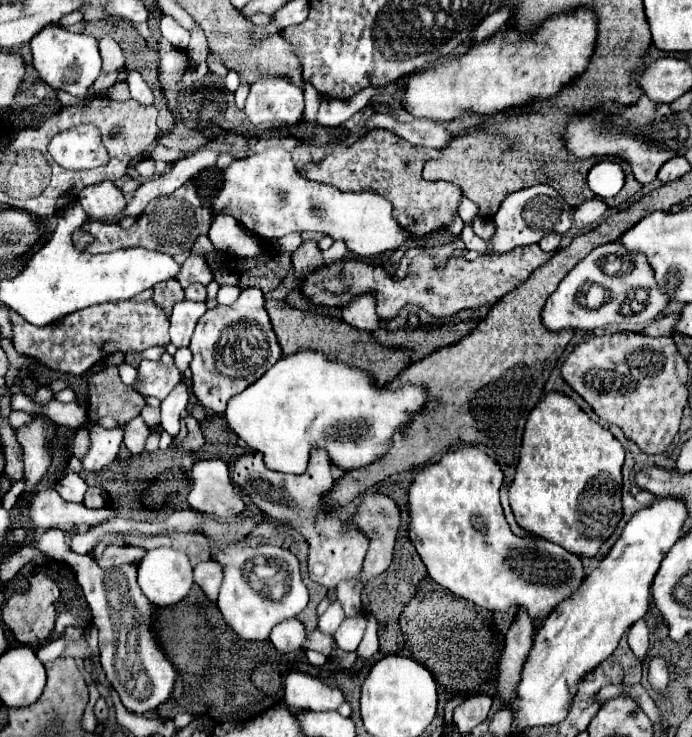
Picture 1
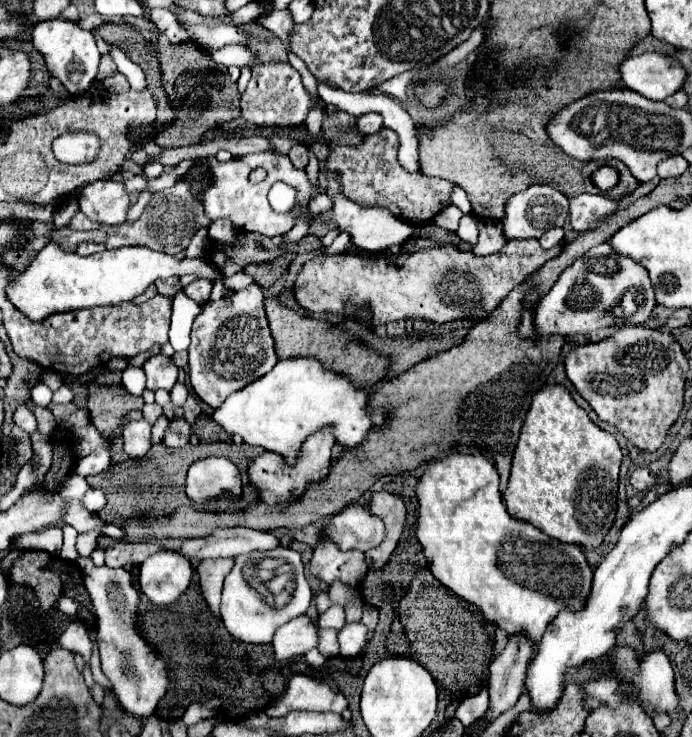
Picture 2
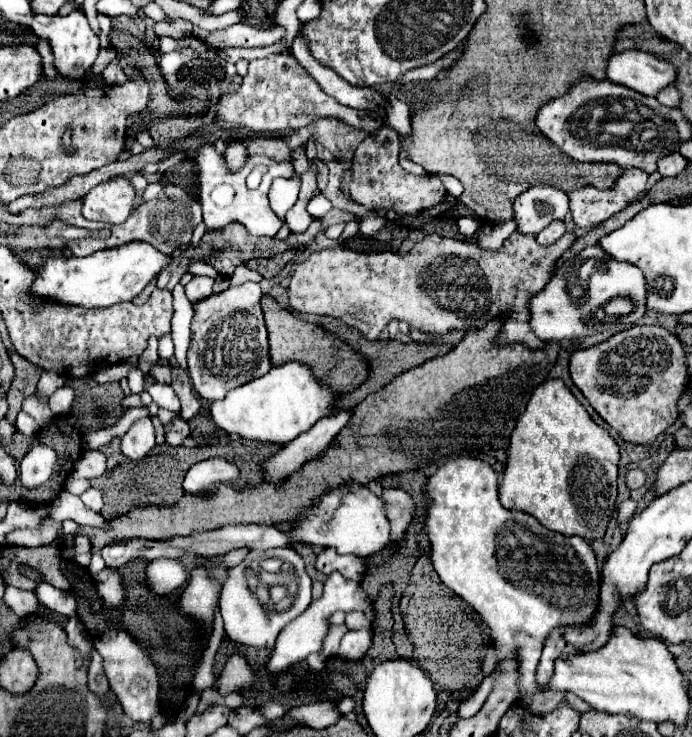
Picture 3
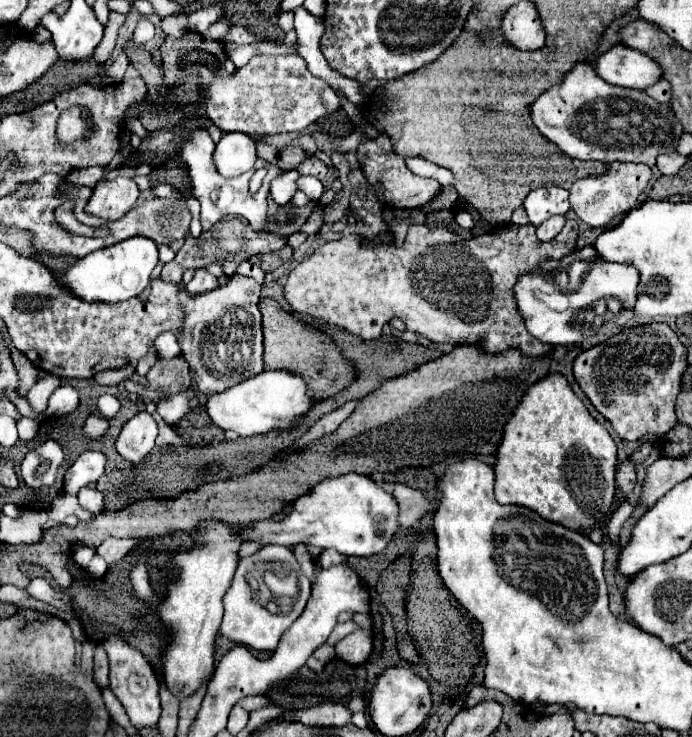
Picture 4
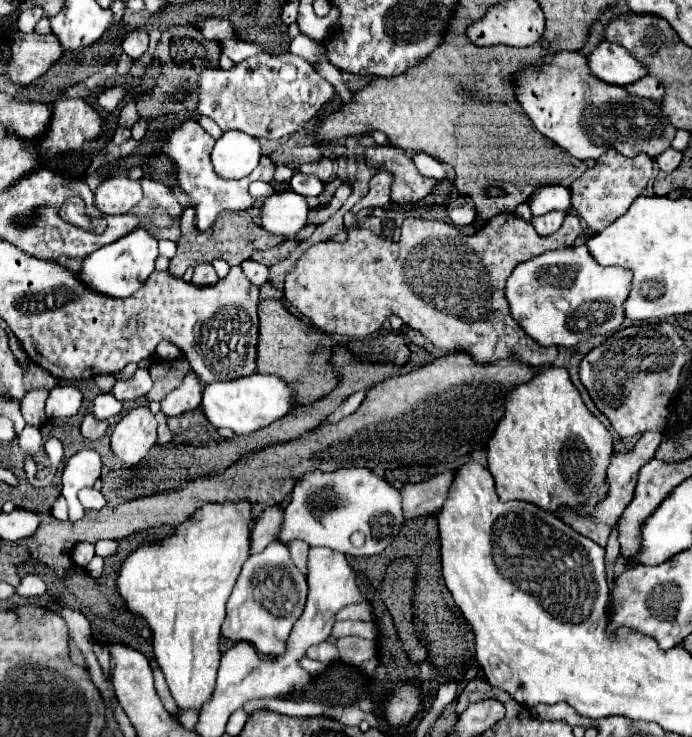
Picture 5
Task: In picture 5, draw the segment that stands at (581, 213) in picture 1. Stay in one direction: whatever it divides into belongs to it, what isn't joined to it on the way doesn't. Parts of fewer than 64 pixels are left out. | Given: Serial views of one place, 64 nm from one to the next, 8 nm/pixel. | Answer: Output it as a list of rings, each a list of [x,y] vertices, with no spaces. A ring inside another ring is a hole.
[[[610,148],[604,156],[600,156],[600,160],[596,160],[592,168],[584,172],[584,176],[572,182],[572,208],[578,212],[580,218],[584,218],[592,232],[600,232],[630,208],[632,200],[644,192],[650,178],[652,158],[646,152],[640,152],[634,158],[624,158],[620,152]]]

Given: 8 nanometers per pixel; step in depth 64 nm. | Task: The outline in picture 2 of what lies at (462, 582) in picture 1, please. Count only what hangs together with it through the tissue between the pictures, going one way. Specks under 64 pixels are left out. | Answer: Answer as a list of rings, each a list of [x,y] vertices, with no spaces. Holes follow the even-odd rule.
[[[452,454],[432,464],[416,486],[416,498],[420,502],[416,536],[424,548],[430,572],[454,594],[478,606],[484,618],[504,630],[508,638],[522,634],[532,642],[536,652],[540,636],[544,636],[548,624],[560,610],[584,608],[594,576],[594,570],[584,556],[584,548],[554,540],[530,522],[512,518],[502,504],[496,466],[484,456]]]

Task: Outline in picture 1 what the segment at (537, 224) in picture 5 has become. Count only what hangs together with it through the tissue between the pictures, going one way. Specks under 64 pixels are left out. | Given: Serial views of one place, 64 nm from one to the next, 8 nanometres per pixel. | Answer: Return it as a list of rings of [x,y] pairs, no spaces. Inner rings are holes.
[[[550,232],[548,236],[544,236],[544,238],[538,242],[538,246],[540,246],[542,250],[546,250],[546,252],[552,252],[552,250],[558,250],[560,240],[562,240],[562,236],[560,236],[558,232]]]

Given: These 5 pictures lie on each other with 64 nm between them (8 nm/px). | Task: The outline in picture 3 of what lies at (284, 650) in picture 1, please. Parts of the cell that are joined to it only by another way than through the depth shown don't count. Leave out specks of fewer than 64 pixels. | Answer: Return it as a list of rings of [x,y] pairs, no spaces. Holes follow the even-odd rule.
[[[332,572],[332,576],[328,576],[326,582],[324,582],[322,596],[312,600],[312,604],[308,606],[308,610],[304,610],[304,614],[300,614],[296,620],[292,620],[290,624],[286,624],[282,628],[282,632],[280,632],[280,636],[276,640],[272,658],[266,662],[264,670],[268,674],[276,676],[276,674],[282,674],[284,670],[288,670],[290,666],[306,660],[308,654],[320,652],[322,642],[324,642],[324,638],[328,634],[328,628],[330,628],[330,616],[336,610],[360,610],[360,612],[364,612],[370,604],[372,604],[370,596],[364,592],[364,588],[358,582],[344,580],[344,576],[340,576],[340,572]]]

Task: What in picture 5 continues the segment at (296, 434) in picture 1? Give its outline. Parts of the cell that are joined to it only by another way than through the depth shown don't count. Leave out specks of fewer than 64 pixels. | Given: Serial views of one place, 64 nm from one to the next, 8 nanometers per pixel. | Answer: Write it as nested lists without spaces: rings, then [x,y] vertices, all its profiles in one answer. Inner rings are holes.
[[[252,374],[230,382],[212,382],[202,390],[202,408],[206,418],[216,428],[230,428],[236,434],[250,434],[258,428],[272,424],[292,410],[292,390],[280,378],[272,374]]]

